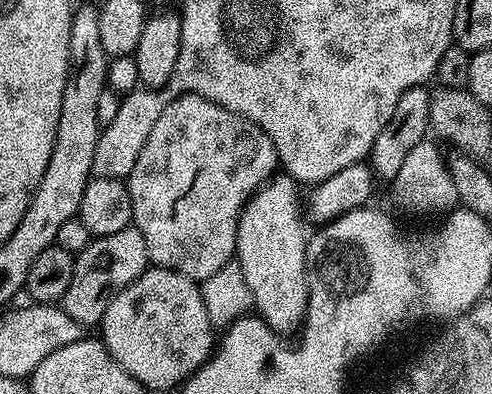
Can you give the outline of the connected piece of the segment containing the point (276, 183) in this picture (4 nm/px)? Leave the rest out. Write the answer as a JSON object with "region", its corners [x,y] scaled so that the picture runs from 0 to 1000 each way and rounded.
{"region":[[[579,437],[559,439],[557,449],[547,462],[539,462],[533,475],[516,490],[492,533],[492,546],[484,551],[484,586],[480,589],[480,609],[484,612],[484,629],[480,637],[480,660],[488,670],[488,680],[496,690],[496,711],[504,718],[504,741],[508,744],[508,761],[514,784],[520,789],[522,805],[535,807],[537,815],[549,825],[569,850],[589,853],[589,845],[604,840],[614,820],[622,812],[622,784],[626,782],[626,711],[622,708],[622,627],[626,622],[626,591],[614,576],[618,566],[618,533],[610,520],[610,503],[606,513],[606,482],[610,482],[608,464],[600,462],[587,442]]]}

